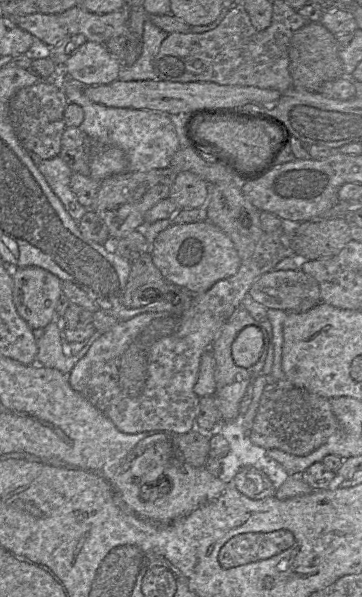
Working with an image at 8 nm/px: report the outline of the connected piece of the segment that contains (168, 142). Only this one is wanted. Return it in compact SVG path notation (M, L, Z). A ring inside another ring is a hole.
M65 65L62 66L66 98L69 103L81 106L84 111L84 119L79 126L81 131L101 144L121 149L127 157L129 172L148 172L170 167L173 156L181 148L181 140L170 114L162 111L113 108L94 103L84 95L85 85L71 79Z

